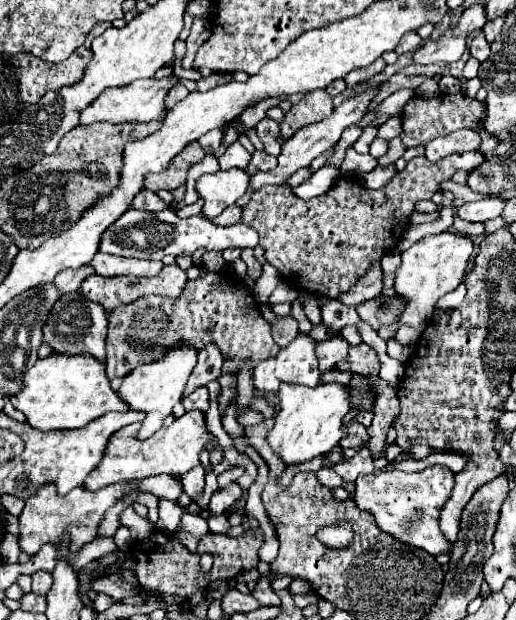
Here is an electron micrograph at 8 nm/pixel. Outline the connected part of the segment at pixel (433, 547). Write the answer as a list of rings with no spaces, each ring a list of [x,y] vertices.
[[[430,466],[422,472],[408,474],[398,470],[374,472],[370,476],[358,476],[354,482],[354,502],[358,508],[374,514],[376,524],[390,532],[396,540],[422,548],[432,556],[452,552],[454,544],[440,530],[440,512],[454,488],[454,472],[446,466]]]

